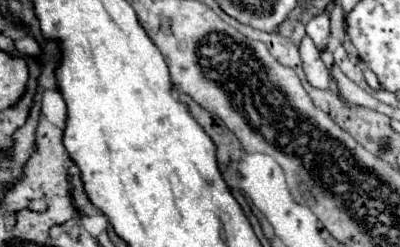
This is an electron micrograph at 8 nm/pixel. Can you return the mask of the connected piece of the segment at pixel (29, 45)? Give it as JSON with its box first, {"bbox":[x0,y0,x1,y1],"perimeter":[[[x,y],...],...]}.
{"bbox":[16,37,40,57],"perimeter":[[[34,37],[16,39],[16,49],[18,49],[20,53],[24,53],[24,55],[32,55],[32,57],[40,55],[40,47],[38,47],[38,43],[34,41]]]}

